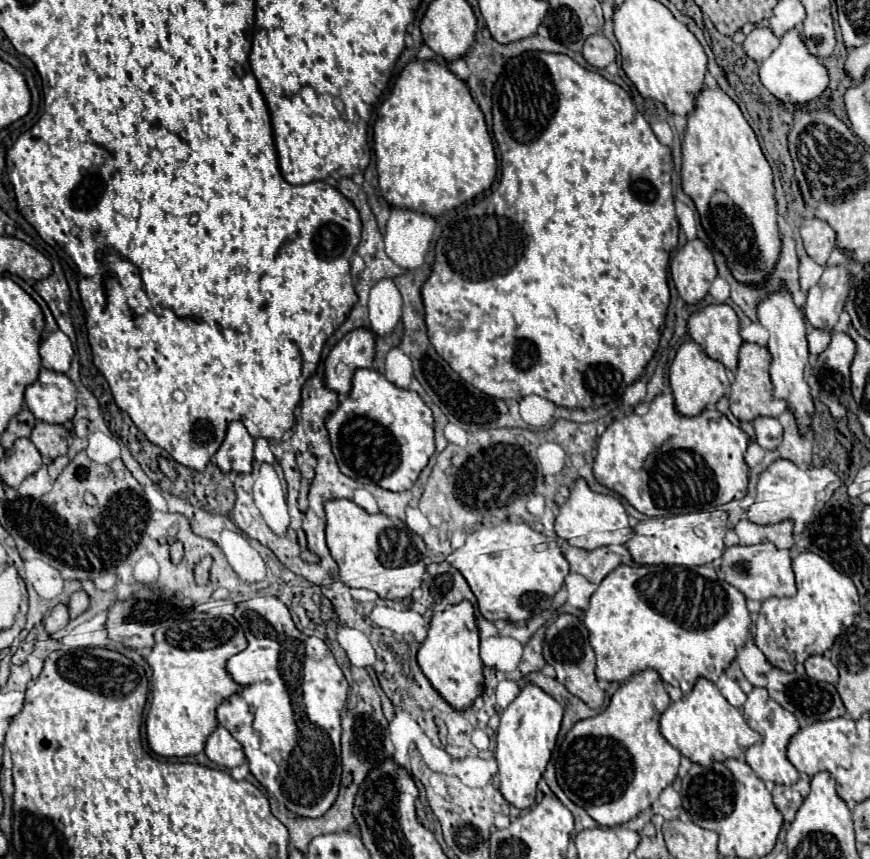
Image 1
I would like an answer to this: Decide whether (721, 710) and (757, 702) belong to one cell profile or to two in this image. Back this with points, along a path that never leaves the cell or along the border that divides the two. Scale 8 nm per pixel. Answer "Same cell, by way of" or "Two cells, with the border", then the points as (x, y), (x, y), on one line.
Two cells, with the border (741, 709), (741, 713), (743, 713), (748, 726), (757, 735), (761, 736), (761, 741), (757, 741), (757, 743), (746, 750), (744, 759)

